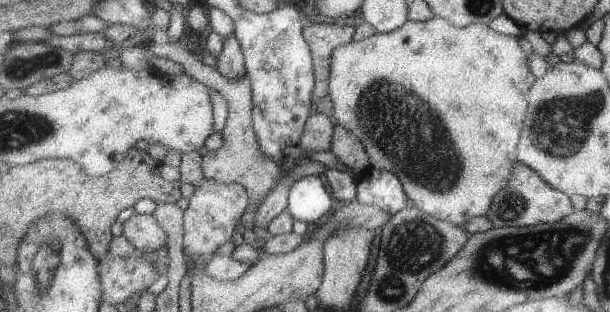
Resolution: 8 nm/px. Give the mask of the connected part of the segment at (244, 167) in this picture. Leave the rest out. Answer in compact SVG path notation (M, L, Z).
M152 40L146 44L150 55L162 58L170 58L170 60L182 63L186 67L186 73L204 85L218 90L228 101L230 110L226 121L226 126L222 133L224 134L224 145L218 149L208 152L203 158L203 168L208 179L220 182L221 184L231 184L240 182L244 184L251 193L253 199L249 210L243 215L242 221L244 227L256 229L255 223L257 211L260 209L255 207L256 201L262 199L266 193L270 193L270 189L274 187L274 181L280 177L280 173L284 171L284 167L279 161L269 158L262 149L259 135L254 127L254 89L252 89L252 78L240 76L236 79L230 79L223 74L216 66L204 64L198 53L190 51L189 47L183 42L178 43L157 43Z

